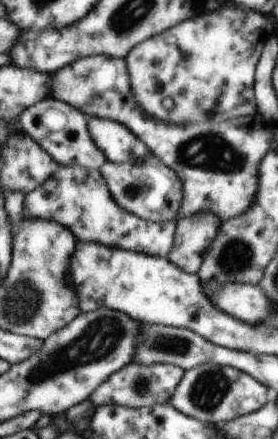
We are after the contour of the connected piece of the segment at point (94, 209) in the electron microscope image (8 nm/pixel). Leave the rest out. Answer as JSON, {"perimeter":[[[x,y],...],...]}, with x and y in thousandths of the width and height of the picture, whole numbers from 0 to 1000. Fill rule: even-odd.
{"perimeter":[[[223,378],[158,421],[86,449],[94,494],[183,499],[241,517],[277,544],[353,549],[453,572],[522,576],[561,585],[604,585],[626,558],[633,503],[597,508],[529,506],[493,490],[439,476],[396,444],[381,410],[356,387],[281,378]]]}

